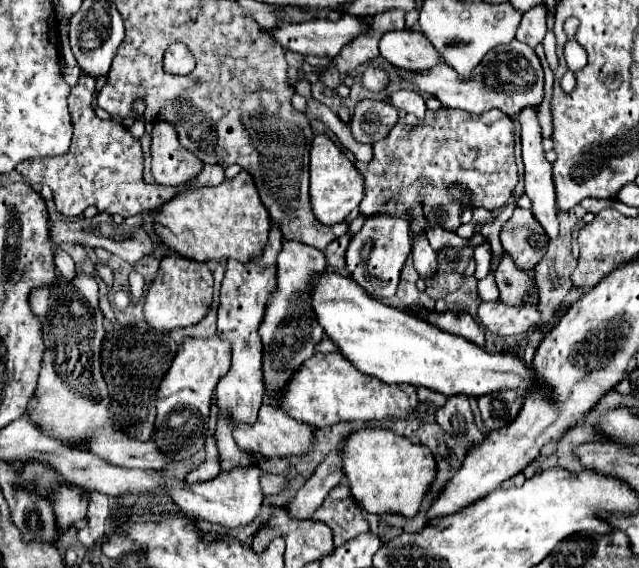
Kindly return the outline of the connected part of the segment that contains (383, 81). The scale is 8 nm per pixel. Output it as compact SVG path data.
M367 67L361 73L361 85L365 89L387 89L389 87L389 75L383 69Z

